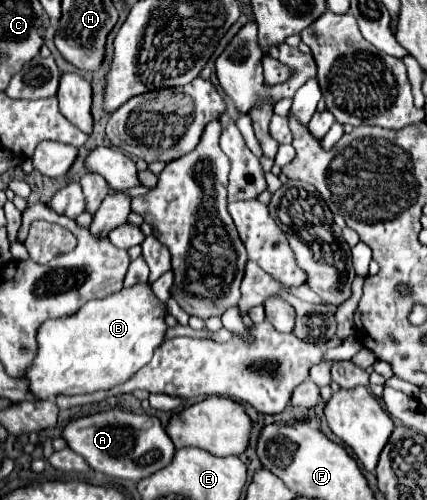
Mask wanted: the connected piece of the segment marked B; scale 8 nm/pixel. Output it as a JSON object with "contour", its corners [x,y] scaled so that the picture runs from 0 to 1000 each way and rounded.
{"contour":[[[326,566],[302,578],[283,578],[246,602],[199,606],[171,634],[143,642],[105,642],[87,662],[87,710],[73,730],[59,738],[54,754],[63,762],[63,782],[87,798],[129,798],[133,790],[199,790],[237,778],[260,778],[279,766],[293,766],[311,746],[344,730],[358,714],[358,702],[382,686],[391,650],[382,634],[391,630],[386,606],[368,602],[354,586],[349,566]]]}

